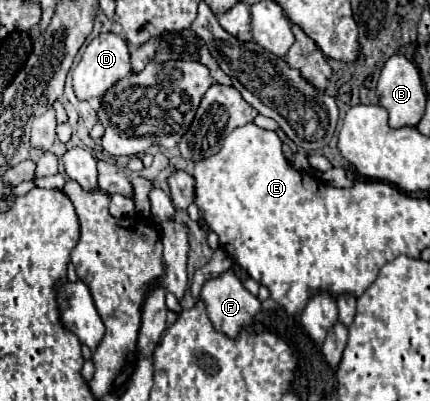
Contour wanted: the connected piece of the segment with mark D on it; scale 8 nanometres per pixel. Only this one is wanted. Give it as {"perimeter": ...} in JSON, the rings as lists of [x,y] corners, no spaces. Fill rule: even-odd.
{"perimeter":[[[105,32],[99,34],[97,38],[93,38],[89,42],[89,46],[85,48],[79,64],[73,70],[73,88],[77,98],[81,100],[89,100],[89,98],[99,98],[103,96],[117,80],[125,78],[131,74],[131,66],[129,66],[129,46],[127,42],[113,32]]]}

